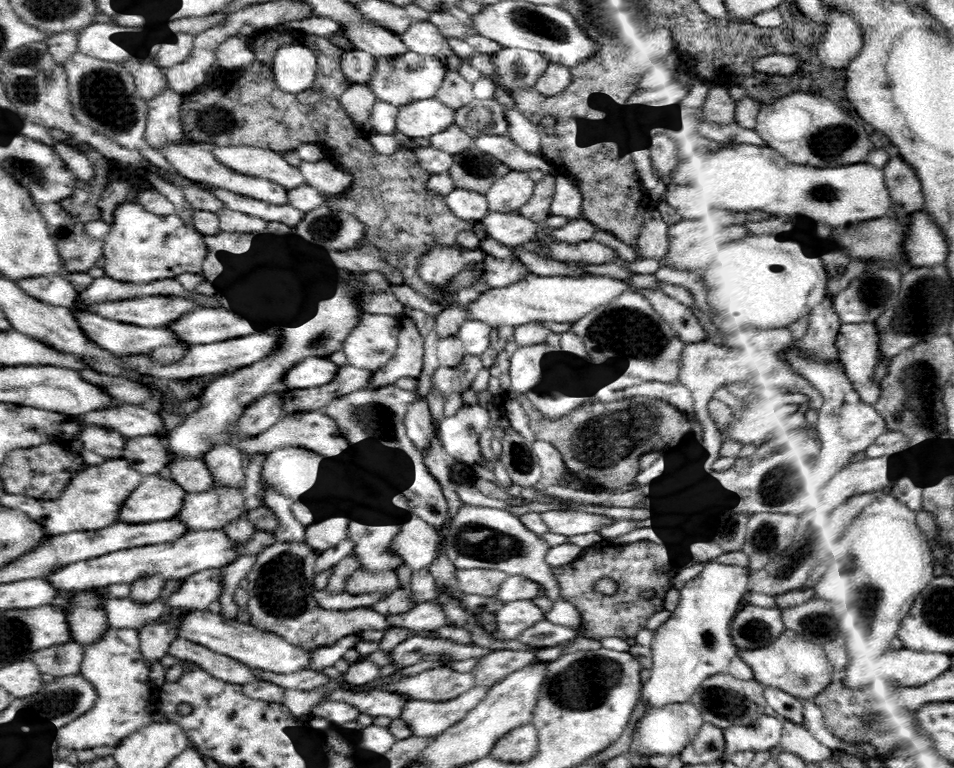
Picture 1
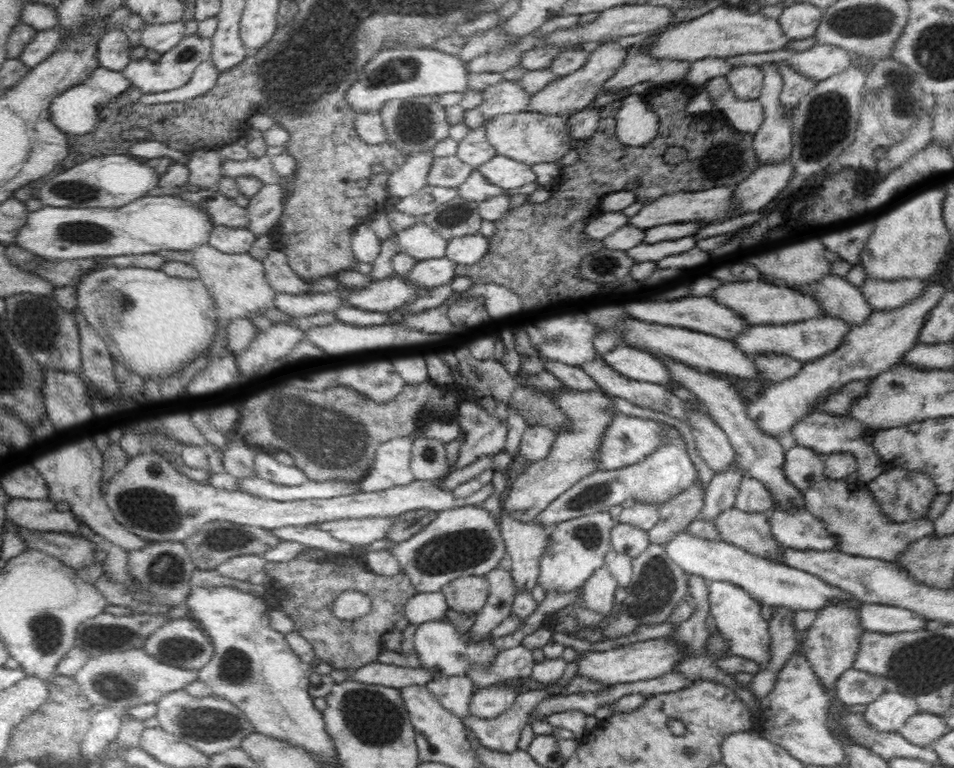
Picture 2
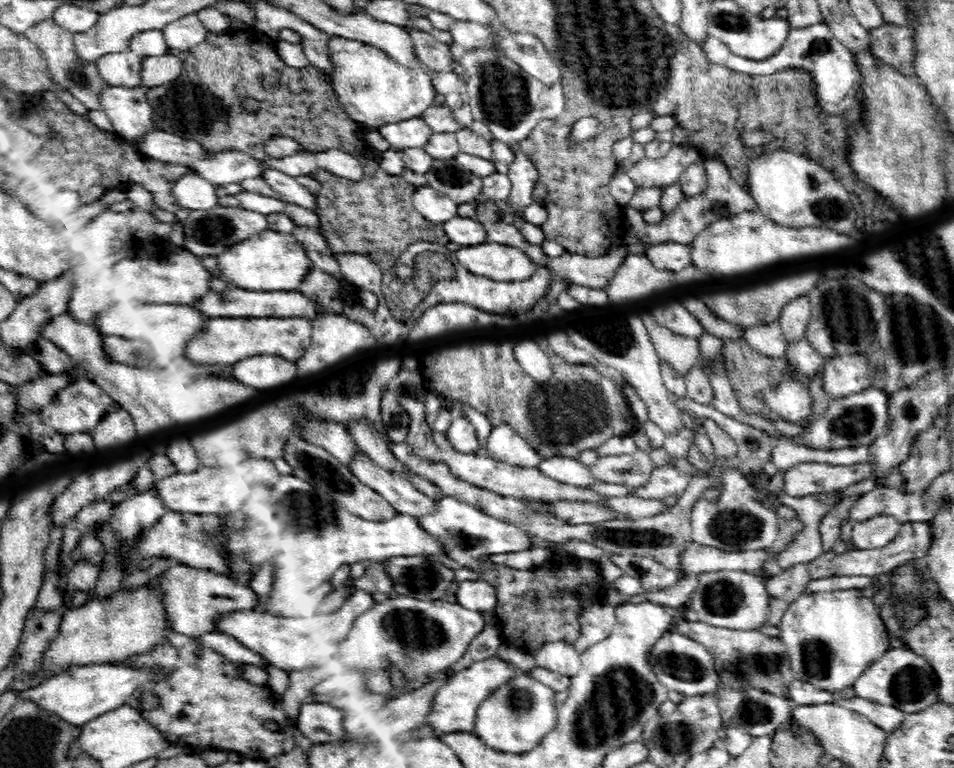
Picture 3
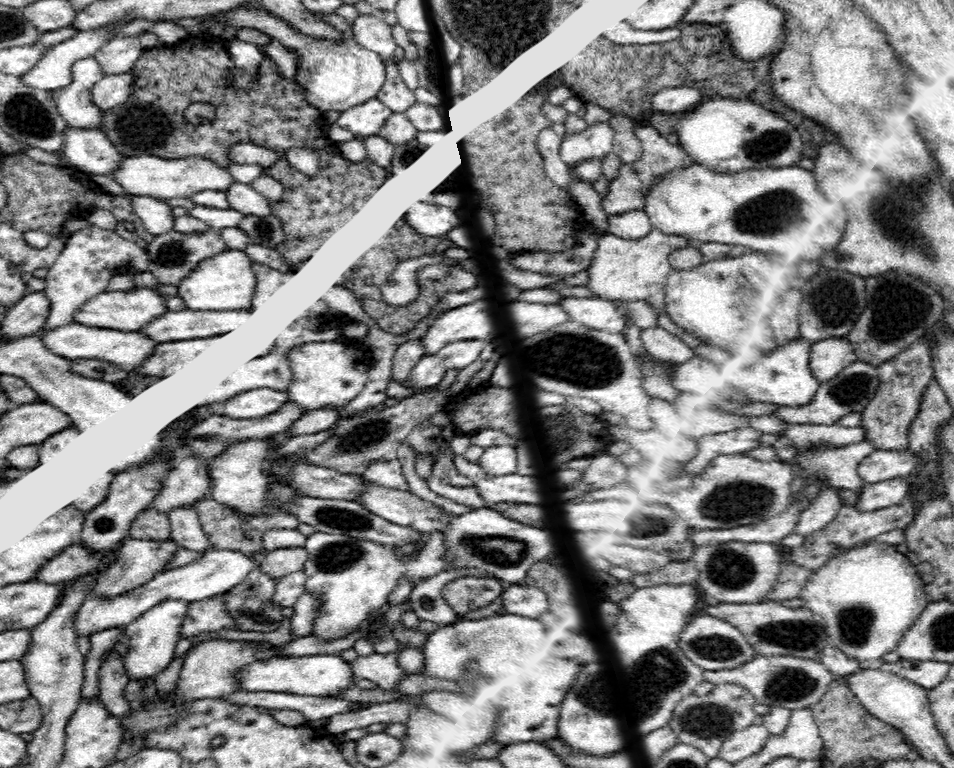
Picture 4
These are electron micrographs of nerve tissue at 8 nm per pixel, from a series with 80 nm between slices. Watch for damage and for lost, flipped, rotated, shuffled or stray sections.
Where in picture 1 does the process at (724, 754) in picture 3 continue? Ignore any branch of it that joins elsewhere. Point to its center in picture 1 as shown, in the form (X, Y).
(762, 735)

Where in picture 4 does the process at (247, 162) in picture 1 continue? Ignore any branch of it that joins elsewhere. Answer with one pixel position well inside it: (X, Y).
(151, 177)

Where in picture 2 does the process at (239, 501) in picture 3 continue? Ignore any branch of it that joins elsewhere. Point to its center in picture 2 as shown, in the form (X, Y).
(773, 584)

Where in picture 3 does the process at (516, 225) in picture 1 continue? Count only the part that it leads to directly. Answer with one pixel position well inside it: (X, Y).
(462, 231)

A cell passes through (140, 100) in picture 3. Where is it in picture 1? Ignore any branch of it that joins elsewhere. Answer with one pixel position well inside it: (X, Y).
(193, 162)

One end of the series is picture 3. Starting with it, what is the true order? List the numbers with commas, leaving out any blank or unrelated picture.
3, 4, 2, 1

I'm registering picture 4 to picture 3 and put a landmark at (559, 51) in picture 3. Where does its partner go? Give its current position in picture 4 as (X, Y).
(454, 27)

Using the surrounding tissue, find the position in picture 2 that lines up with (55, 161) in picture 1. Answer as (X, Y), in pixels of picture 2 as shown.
(881, 189)

